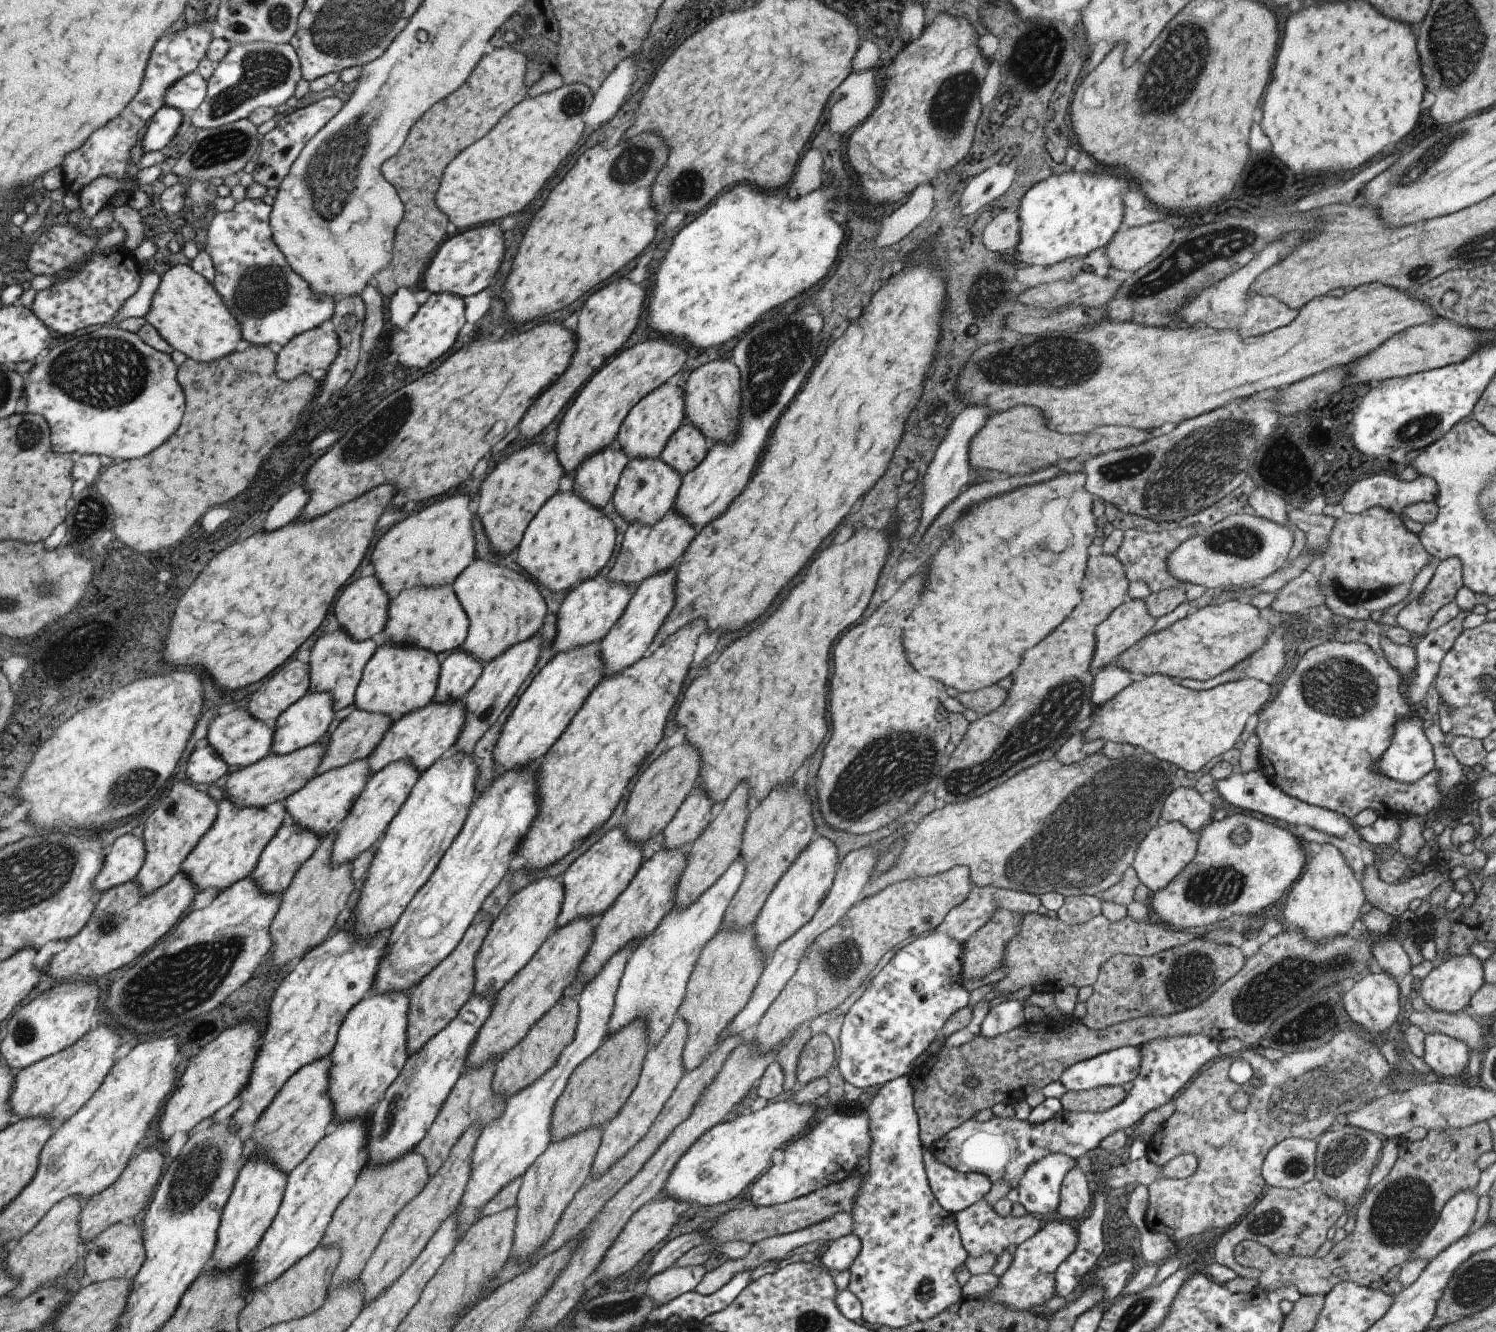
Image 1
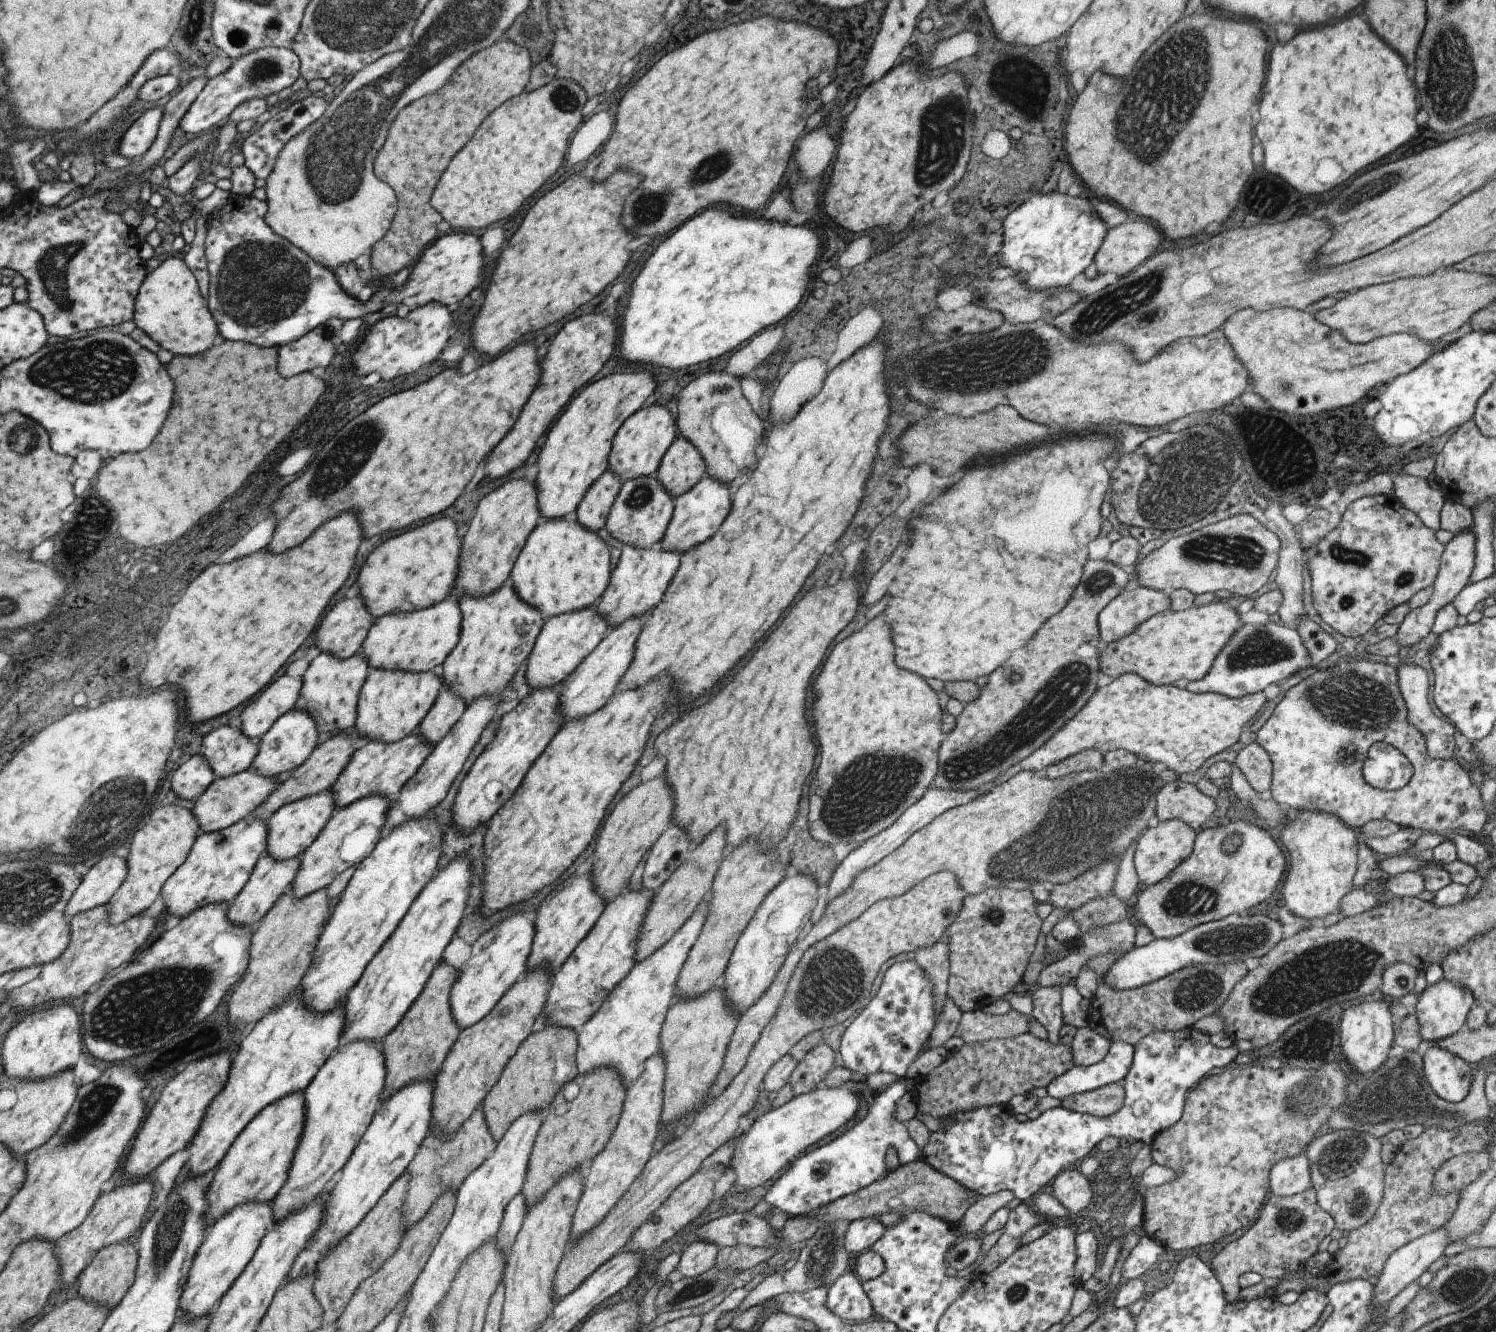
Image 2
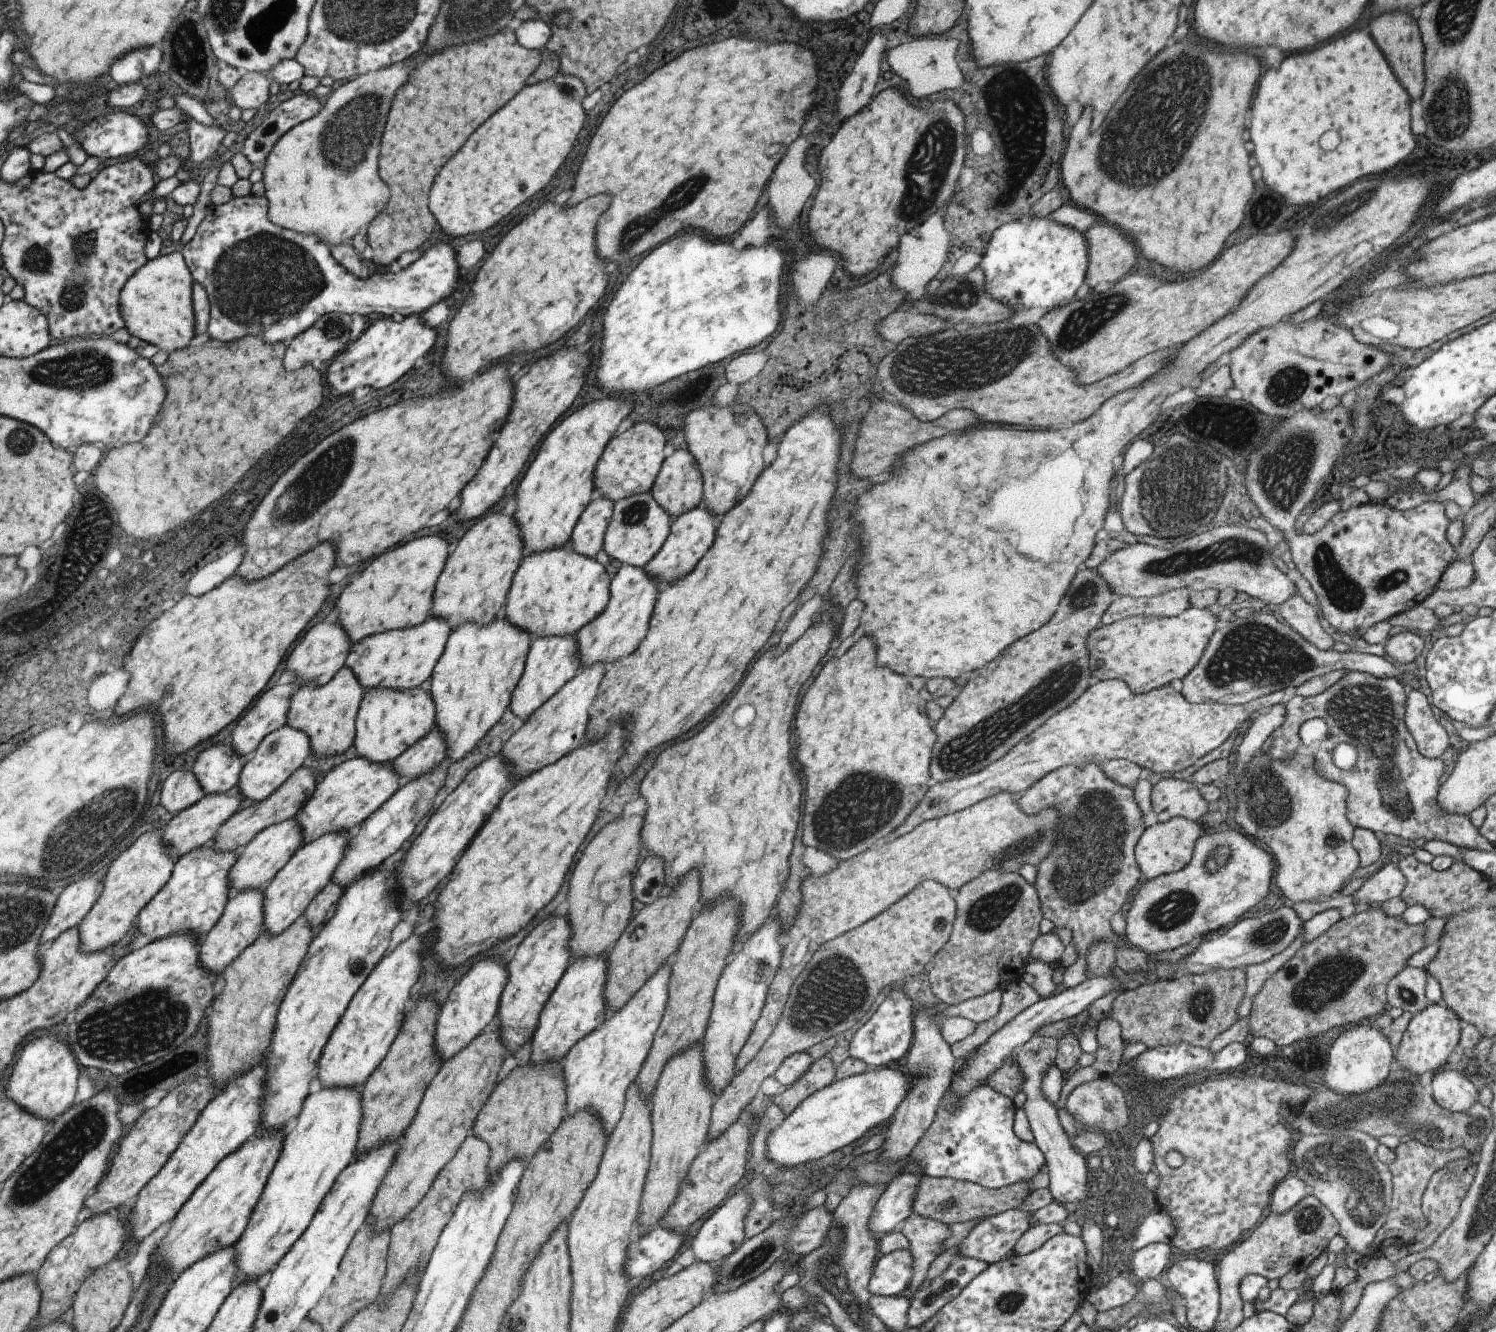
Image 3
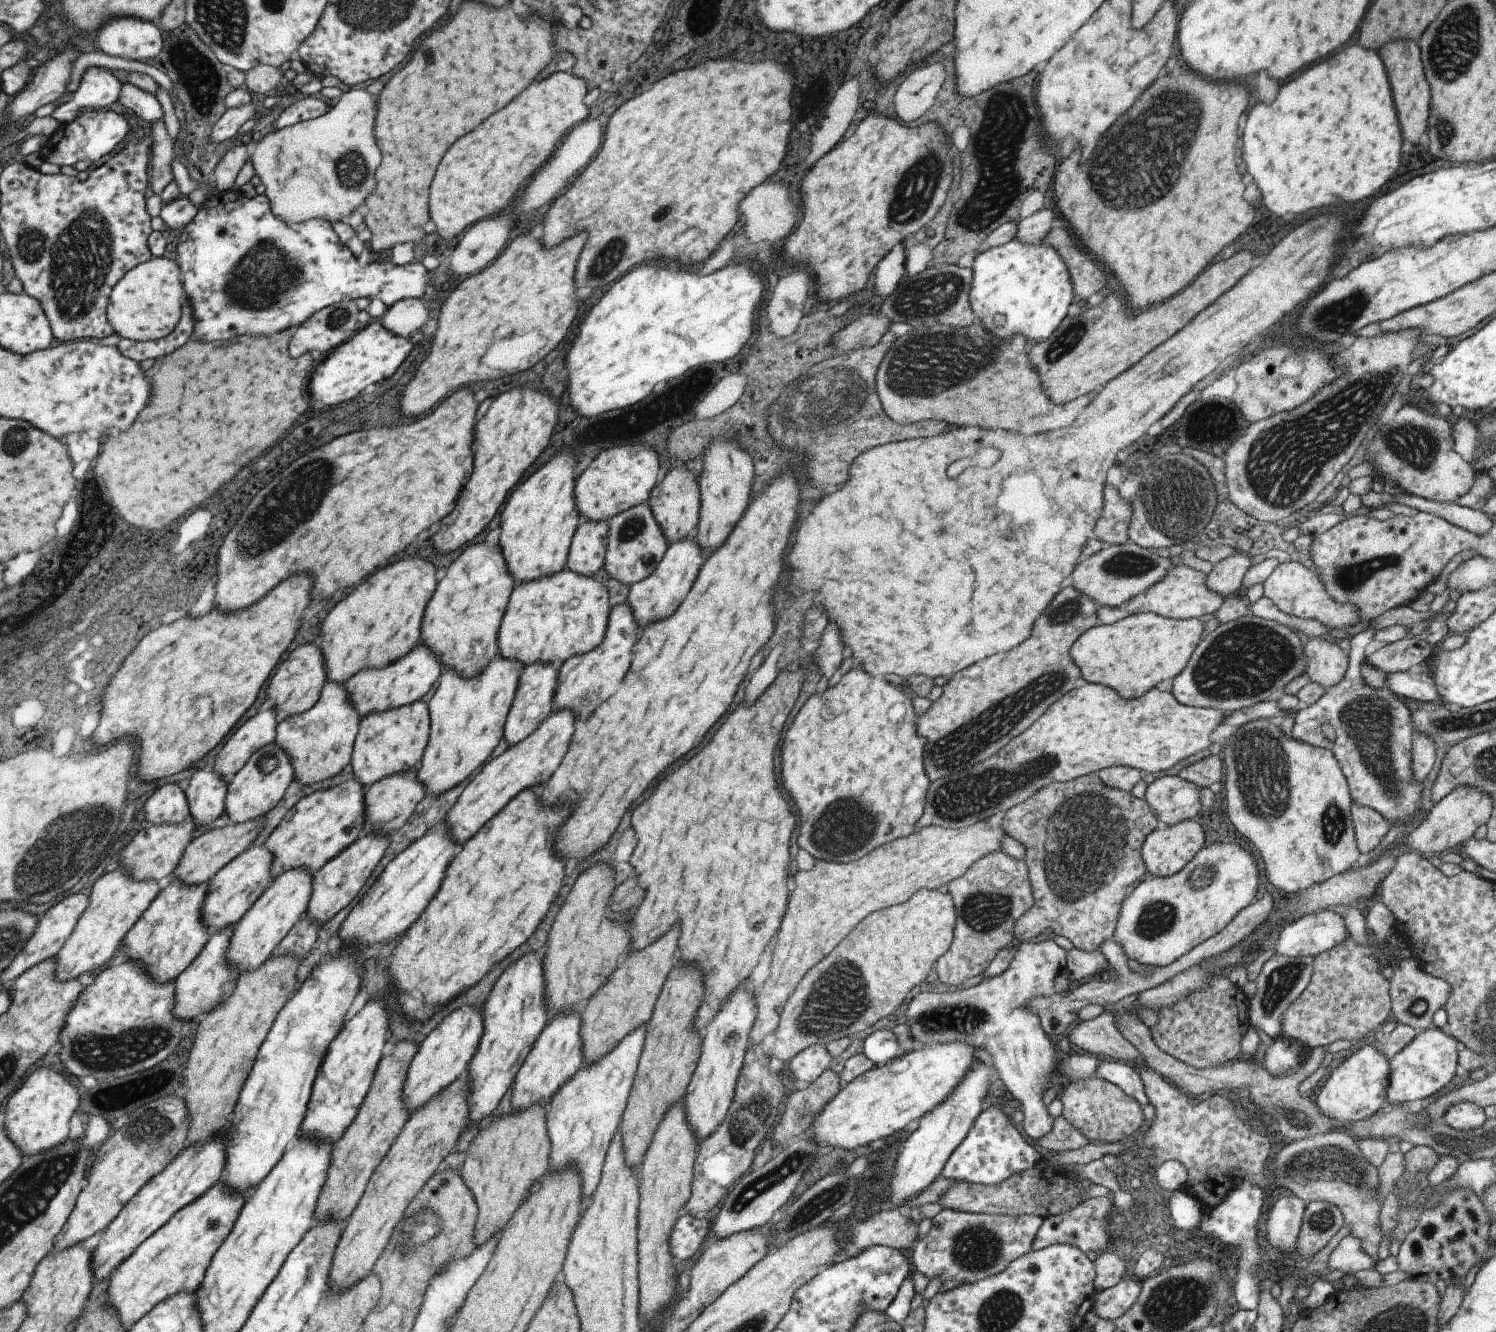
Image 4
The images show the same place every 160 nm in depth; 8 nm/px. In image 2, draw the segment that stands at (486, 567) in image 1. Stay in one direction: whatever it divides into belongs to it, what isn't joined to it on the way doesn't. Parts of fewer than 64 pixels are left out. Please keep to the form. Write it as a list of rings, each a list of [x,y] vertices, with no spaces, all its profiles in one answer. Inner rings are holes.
[[[505,582],[494,593],[481,598],[459,596],[458,607],[461,620],[459,636],[455,646],[449,651],[445,660],[441,663],[442,686],[457,695],[465,704],[482,696],[493,697],[509,684],[521,662],[528,658],[532,651],[534,640],[541,630],[544,618],[533,607],[521,602],[508,582]]]

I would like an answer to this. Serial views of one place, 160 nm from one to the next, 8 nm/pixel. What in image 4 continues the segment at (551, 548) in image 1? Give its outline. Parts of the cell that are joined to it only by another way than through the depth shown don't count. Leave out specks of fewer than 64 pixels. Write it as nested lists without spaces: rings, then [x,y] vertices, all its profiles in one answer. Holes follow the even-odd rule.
[[[566,567],[545,578],[517,582],[511,590],[497,630],[498,656],[507,660],[517,660],[523,664],[523,667],[535,662],[551,662],[551,665],[558,668],[567,658],[591,652],[601,644],[609,612],[609,600],[605,587],[591,576],[575,574]]]

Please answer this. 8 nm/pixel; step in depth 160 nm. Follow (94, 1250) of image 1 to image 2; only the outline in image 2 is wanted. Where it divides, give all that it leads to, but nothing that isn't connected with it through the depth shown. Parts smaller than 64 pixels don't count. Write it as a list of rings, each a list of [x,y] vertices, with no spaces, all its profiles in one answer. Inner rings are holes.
[[[127,1241],[100,1250],[93,1259],[92,1264],[80,1274],[79,1296],[85,1297],[93,1303],[100,1303],[111,1314],[112,1310],[121,1304],[121,1301],[124,1300],[132,1286],[136,1284],[139,1260],[140,1251],[137,1245]]]

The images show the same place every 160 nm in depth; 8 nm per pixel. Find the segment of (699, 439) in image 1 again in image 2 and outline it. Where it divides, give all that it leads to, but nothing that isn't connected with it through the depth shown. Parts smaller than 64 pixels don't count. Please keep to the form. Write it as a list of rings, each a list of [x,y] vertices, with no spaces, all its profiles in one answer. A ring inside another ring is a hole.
[[[675,437],[661,457],[655,478],[674,499],[705,476],[705,465],[697,449],[683,437]]]

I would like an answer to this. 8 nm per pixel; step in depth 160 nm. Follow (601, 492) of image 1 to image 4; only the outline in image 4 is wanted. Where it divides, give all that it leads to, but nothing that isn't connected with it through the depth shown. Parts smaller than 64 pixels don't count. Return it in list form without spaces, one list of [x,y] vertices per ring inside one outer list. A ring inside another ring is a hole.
[[[584,520],[579,524],[570,541],[566,568],[581,576],[595,576],[604,562],[607,524]]]

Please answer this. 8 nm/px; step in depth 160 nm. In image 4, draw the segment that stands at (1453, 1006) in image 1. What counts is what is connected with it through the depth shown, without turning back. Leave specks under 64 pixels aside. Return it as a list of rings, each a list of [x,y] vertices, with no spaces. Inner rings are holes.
[[[1430,1025],[1429,1028],[1417,1031],[1417,1036],[1388,1061],[1389,1086],[1386,1103],[1415,1105],[1443,1088],[1455,1075],[1459,1048],[1457,1040],[1441,1028]]]

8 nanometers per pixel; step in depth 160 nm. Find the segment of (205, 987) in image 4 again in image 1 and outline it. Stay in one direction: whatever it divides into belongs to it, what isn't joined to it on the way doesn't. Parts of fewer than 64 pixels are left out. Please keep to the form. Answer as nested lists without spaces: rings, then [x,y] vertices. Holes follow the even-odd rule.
[[[287,820],[261,855],[260,864],[251,876],[252,880],[267,895],[281,895],[292,884],[299,869],[315,852],[315,843],[318,839],[316,835],[299,829],[293,822]]]

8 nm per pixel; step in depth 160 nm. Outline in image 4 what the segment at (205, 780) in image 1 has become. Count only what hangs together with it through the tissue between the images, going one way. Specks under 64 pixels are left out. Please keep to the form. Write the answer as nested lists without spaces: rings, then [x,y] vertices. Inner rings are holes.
[[[177,784],[157,789],[145,804],[146,820],[153,825],[179,825],[190,816],[187,792]]]

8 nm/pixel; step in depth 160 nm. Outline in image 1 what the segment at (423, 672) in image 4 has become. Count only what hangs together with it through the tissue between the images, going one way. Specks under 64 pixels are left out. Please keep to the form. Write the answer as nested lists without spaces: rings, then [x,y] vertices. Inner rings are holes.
[[[451,585],[442,587],[413,587],[400,590],[395,598],[388,599],[387,616],[382,632],[378,636],[381,642],[393,645],[408,645],[433,653],[455,651],[465,640],[468,620],[461,608]]]

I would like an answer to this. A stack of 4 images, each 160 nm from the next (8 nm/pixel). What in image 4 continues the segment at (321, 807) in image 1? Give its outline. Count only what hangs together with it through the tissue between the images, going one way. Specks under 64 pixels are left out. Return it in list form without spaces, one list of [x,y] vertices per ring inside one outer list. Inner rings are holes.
[[[253,847],[235,858],[230,865],[218,873],[210,882],[207,897],[202,907],[204,924],[212,934],[221,932],[223,928],[234,928],[248,914],[260,897],[270,888],[273,879],[273,850],[265,847]]]

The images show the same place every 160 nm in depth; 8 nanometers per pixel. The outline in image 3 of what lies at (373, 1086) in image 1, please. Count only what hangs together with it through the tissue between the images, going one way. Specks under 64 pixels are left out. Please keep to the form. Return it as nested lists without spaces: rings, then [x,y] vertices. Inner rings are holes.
[[[360,1088],[321,1089],[317,1093],[311,1093],[305,1101],[300,1118],[288,1125],[284,1147],[268,1185],[245,1232],[236,1242],[238,1278],[235,1278],[235,1287],[268,1277],[284,1260],[293,1245],[304,1236],[336,1178],[354,1158],[360,1118],[363,1117],[359,1090]]]

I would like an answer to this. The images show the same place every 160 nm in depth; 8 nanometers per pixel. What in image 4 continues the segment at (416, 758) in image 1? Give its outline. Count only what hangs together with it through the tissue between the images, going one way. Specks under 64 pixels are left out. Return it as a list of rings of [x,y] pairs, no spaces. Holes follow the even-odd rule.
[[[354,777],[346,782],[337,782],[327,790],[315,790],[293,806],[272,831],[264,844],[273,850],[273,879],[289,870],[303,868],[314,874],[325,862],[332,861],[345,846],[361,838],[368,830],[365,822],[365,791]]]

